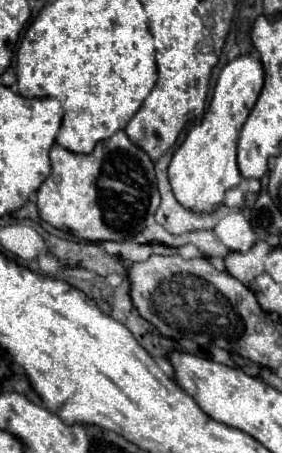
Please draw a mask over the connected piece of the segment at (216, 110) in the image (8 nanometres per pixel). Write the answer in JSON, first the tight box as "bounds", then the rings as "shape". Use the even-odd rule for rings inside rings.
{"bounds":[169,55,263,211],"shape":[[[249,55],[235,57],[221,69],[207,113],[189,131],[169,163],[169,183],[175,199],[189,211],[213,211],[223,203],[225,191],[239,187],[237,137],[263,89],[263,65]]]}

